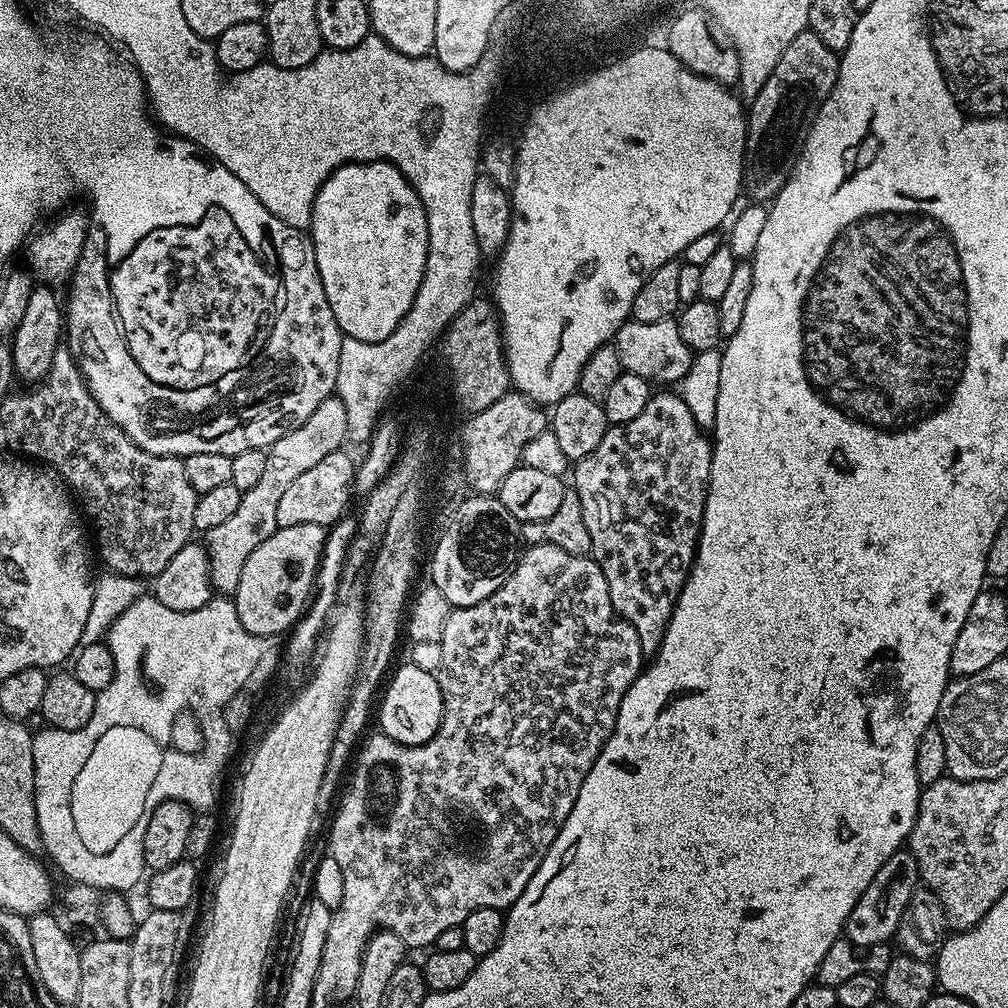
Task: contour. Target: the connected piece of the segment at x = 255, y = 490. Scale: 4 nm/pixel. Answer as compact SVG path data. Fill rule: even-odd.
M330 395L326 397L318 410L314 410L314 414L310 414L310 418L306 418L306 422L302 422L302 426L298 426L294 430L290 430L290 434L282 434L282 438L278 438L278 442L274 442L266 450L266 467L260 477L260 481L250 490L246 490L243 494L242 502L238 502L238 511L236 511L229 520L222 522L222 526L214 526L214 530L206 533L206 547L208 550L208 569L210 570L210 578L212 579L212 587L220 594L235 594L238 590L238 581L242 579L242 566L246 566L246 558L250 558L250 554L254 554L254 550L258 550L258 546L262 542L266 542L266 538L270 538L270 534L276 532L276 519L278 518L278 501L282 499L282 493L286 491L294 481L306 470L310 470L317 462L322 462L322 458L326 458L326 454L334 454L341 451L345 447L348 438L346 430L346 410L342 406L342 402L337 396Z

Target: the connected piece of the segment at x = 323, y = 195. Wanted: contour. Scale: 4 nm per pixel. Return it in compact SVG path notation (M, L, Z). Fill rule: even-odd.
M384 160L343 164L318 190L310 229L316 265L341 333L362 342L386 338L410 310L422 282L428 257L428 216L408 179Z

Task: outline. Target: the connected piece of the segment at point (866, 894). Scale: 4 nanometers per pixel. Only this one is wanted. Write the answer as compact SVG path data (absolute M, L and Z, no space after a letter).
M901 850L891 856L874 874L874 882L862 890L862 898L854 902L854 910L850 910L850 918L846 918L843 935L847 940L860 948L875 944L888 944L896 935L898 922L902 920L902 910L906 910L906 902L915 894L920 880L920 871L916 868L916 859L907 850Z

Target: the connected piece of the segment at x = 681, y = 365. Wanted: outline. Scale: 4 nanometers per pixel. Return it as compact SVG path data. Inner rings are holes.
M629 318L616 331L614 343L618 350L621 369L630 374L638 374L638 378L646 378L656 386L679 385L680 380L690 370L694 357L692 348L686 346L675 319L638 322Z

